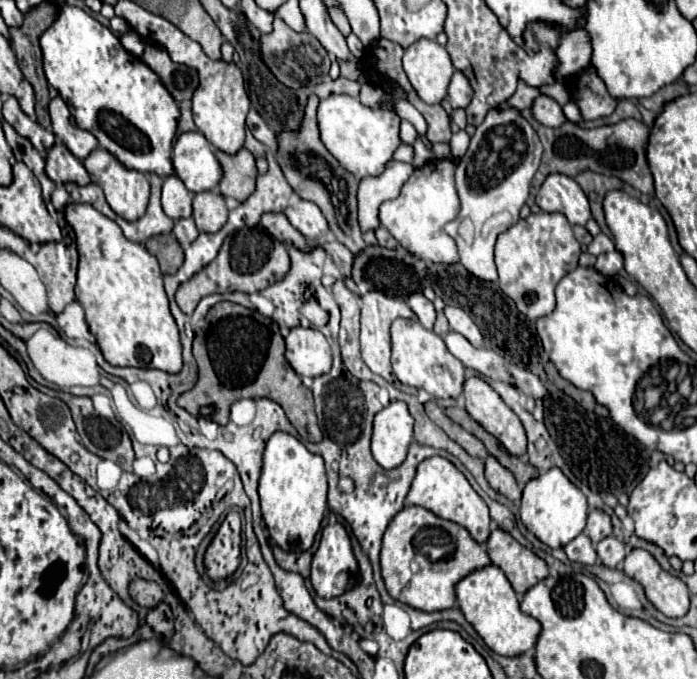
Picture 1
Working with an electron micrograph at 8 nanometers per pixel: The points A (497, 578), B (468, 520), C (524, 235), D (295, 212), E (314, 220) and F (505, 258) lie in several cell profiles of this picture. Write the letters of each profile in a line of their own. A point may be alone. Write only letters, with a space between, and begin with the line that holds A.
A
B
C F
D E

